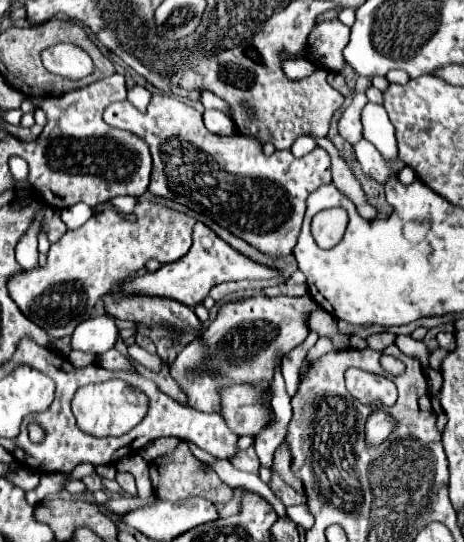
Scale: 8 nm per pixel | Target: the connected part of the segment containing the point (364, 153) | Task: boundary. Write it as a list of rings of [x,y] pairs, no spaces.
[[[361,139],[359,143],[355,143],[355,145],[353,145],[353,151],[355,151],[357,161],[361,163],[363,173],[369,175],[369,177],[373,177],[373,179],[379,181],[379,183],[385,183],[391,173],[399,173],[399,171],[406,166],[399,158],[395,159],[395,161],[391,161],[391,163],[387,163],[387,161],[381,157],[381,153],[375,149],[375,145],[371,145],[371,143],[365,141],[365,139]]]

